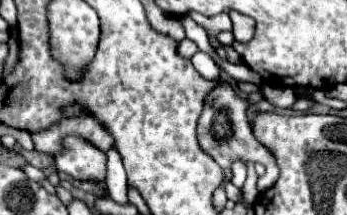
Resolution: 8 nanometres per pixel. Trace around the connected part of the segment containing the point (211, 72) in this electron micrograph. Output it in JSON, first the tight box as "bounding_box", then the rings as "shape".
{"bounding_box":[191,52,219,80],"shape":[[[195,52],[193,56],[191,56],[191,62],[193,62],[193,66],[199,70],[199,74],[201,76],[205,76],[207,80],[217,80],[219,78],[219,68],[217,68],[217,64],[215,64],[215,60],[209,56],[209,54],[205,54],[205,52]]]}

